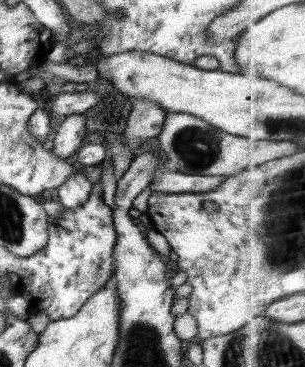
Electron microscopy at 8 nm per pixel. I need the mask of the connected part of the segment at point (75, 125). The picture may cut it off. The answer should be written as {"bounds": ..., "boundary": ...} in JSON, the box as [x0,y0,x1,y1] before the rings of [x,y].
{"bounds":[50,114,88,159],"boundary":[[[85,114],[65,116],[54,136],[54,148],[50,151],[62,159],[74,155],[86,142],[88,121]]]}

